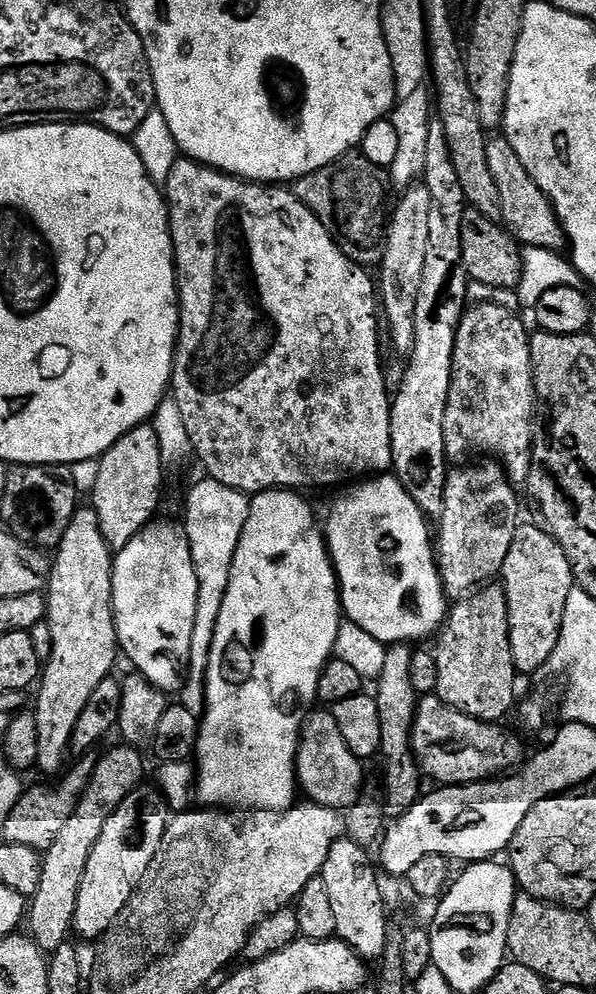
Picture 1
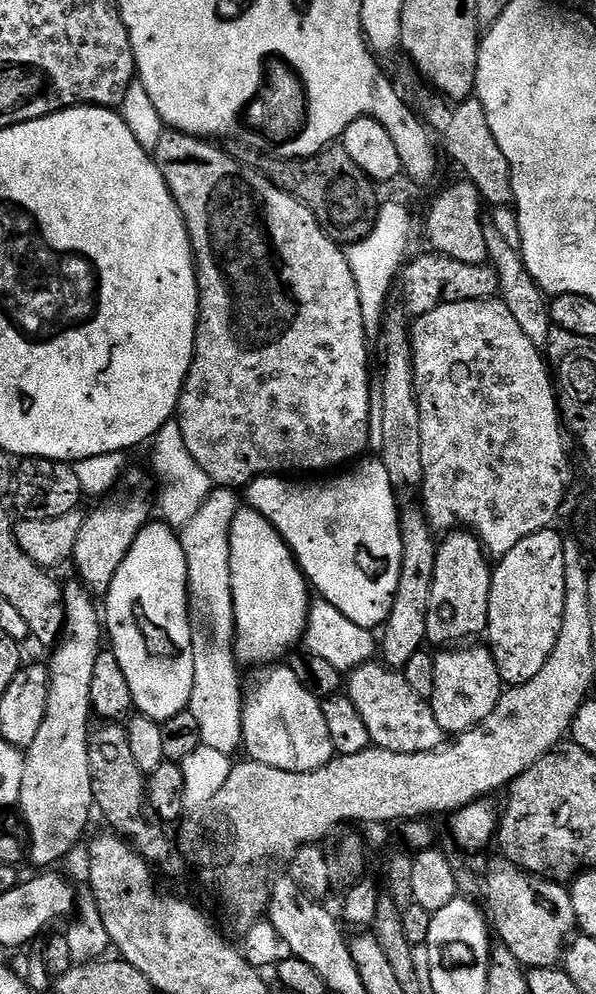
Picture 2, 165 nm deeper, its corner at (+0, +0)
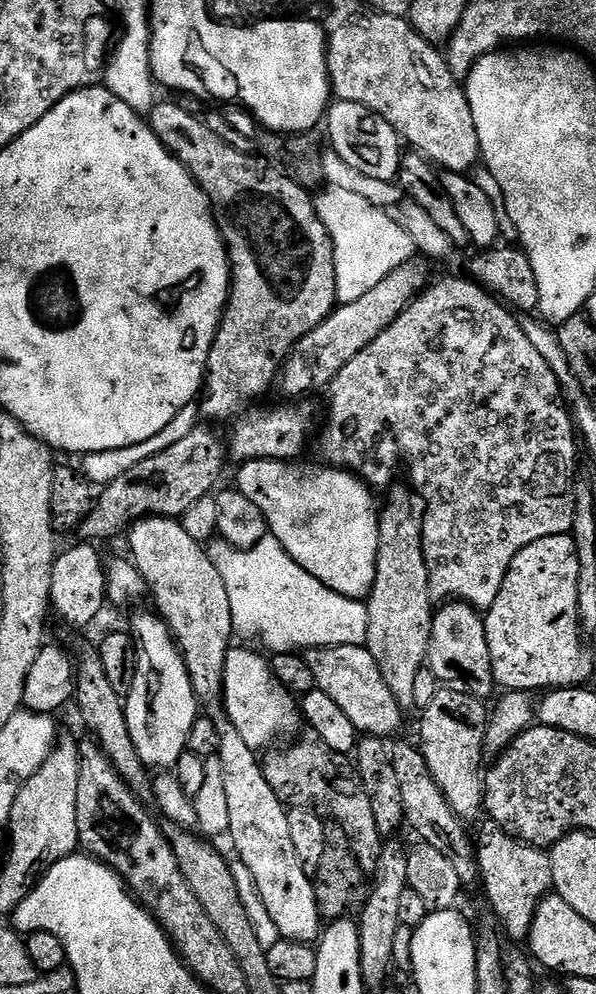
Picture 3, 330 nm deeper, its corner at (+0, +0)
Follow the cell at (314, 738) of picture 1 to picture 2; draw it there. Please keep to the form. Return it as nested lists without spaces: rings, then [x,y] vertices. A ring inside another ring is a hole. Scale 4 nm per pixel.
[[[272,666],[256,685],[247,689],[244,698],[244,717],[242,730],[244,731],[243,751],[251,759],[262,762],[266,766],[274,766],[278,770],[291,772],[313,772],[329,764],[334,759],[330,730],[326,727],[326,718],[322,715],[322,702],[302,682],[298,682],[294,670],[287,666]]]

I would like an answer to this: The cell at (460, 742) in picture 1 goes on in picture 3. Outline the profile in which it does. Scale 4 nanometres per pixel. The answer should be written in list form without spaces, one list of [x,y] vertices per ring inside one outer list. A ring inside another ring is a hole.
[[[343,644],[337,648],[309,648],[303,653],[303,658],[314,673],[317,688],[334,698],[334,703],[350,717],[357,733],[381,738],[397,735],[395,732],[399,730],[405,713],[394,694],[390,694],[390,686],[382,682],[382,672],[367,647]]]

